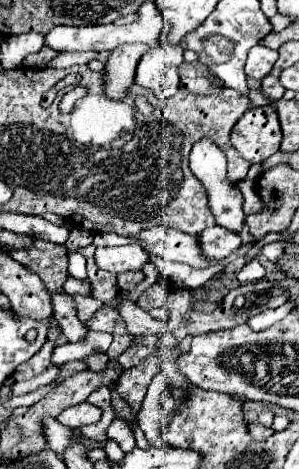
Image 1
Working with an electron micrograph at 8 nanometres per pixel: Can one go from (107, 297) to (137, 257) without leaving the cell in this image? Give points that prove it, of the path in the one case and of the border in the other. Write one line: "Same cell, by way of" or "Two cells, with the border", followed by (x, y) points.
Two cells, with the border (95, 248), (94, 259), (96, 260), (96, 265), (98, 265), (98, 267), (104, 271), (108, 271), (112, 274), (117, 274)

